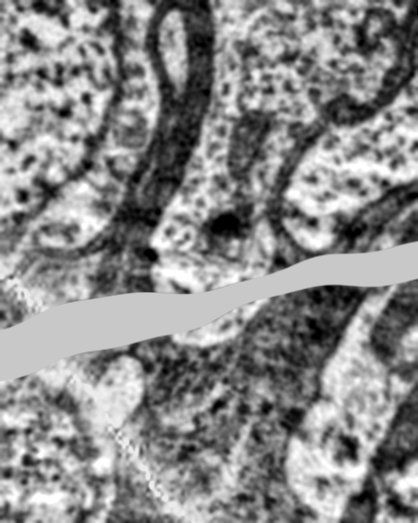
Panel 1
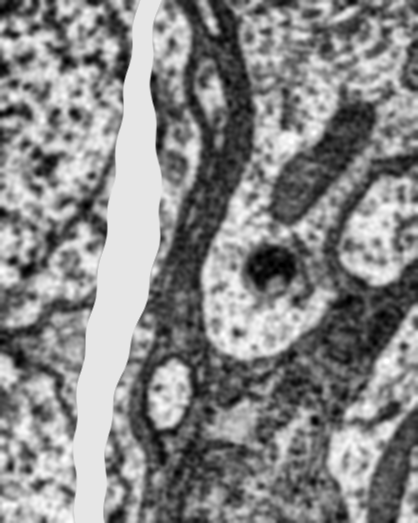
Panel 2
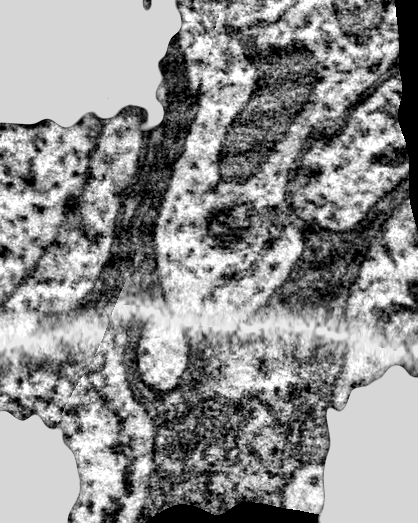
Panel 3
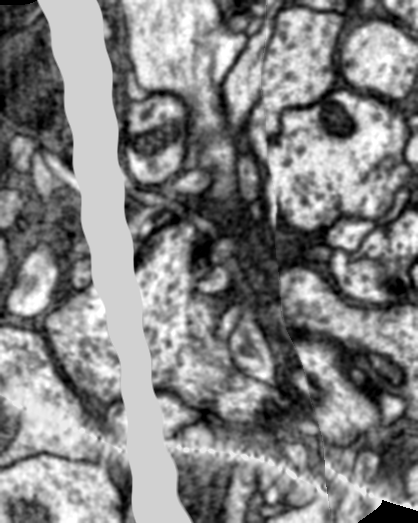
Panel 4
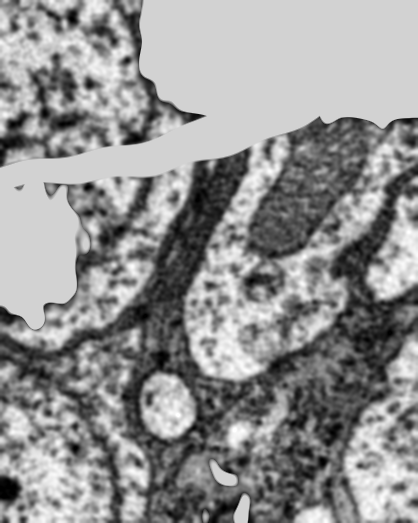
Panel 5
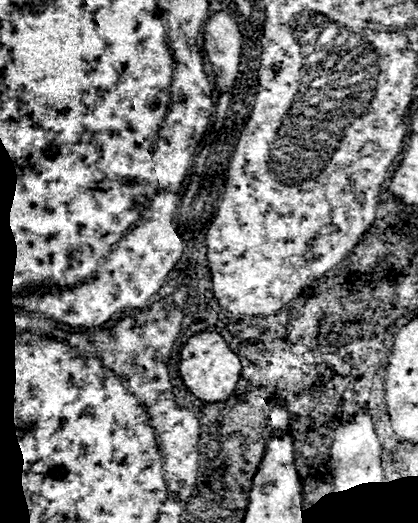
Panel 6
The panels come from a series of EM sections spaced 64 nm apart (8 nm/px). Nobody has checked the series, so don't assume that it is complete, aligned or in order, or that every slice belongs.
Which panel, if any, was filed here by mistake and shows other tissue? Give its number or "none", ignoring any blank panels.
4

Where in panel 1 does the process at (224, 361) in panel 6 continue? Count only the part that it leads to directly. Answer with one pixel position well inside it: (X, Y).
(121, 393)

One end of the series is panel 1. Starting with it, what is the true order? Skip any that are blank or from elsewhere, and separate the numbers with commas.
1, 2, 3, 5, 6

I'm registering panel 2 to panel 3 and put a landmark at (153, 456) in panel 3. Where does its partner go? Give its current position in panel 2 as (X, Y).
(149, 488)

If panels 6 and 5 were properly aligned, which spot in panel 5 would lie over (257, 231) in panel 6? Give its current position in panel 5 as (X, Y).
(233, 298)

